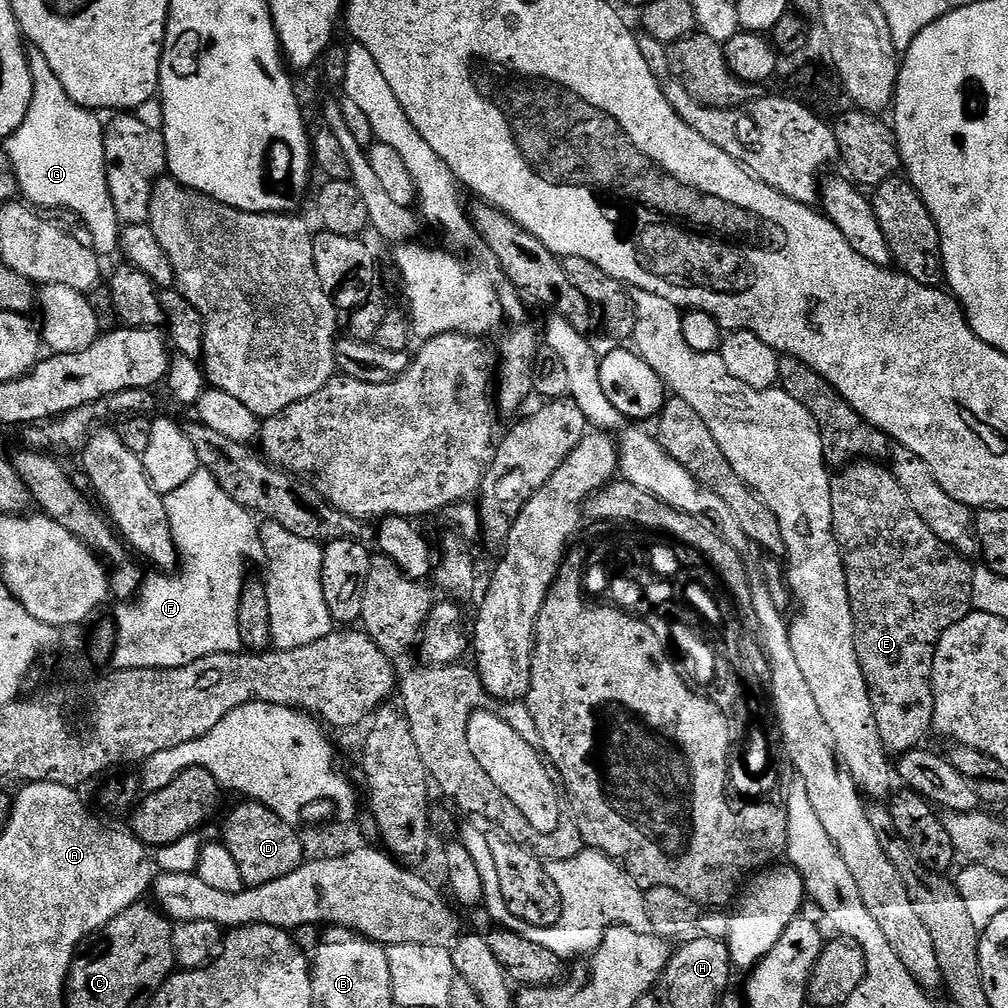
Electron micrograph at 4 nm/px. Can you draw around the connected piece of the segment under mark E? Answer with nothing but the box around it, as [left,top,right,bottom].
[831,458,970,754]

